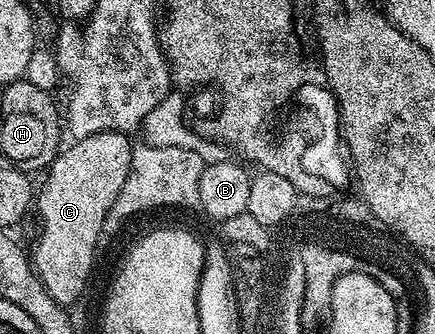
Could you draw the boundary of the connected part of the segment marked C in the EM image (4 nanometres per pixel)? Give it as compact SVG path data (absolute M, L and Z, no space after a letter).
M115 129L90 131L87 137L79 139L75 145L67 144L55 157L54 162L45 170L46 182L42 190L36 193L36 213L42 230L38 233L38 242L32 249L32 264L42 280L42 286L56 299L56 303L67 307L86 289L86 280L94 269L94 252L98 249L98 240L104 237L102 228L104 219L116 203L116 195L124 187L124 179L128 179L128 171L132 163L135 146L130 145L131 138L125 133L118 133Z

